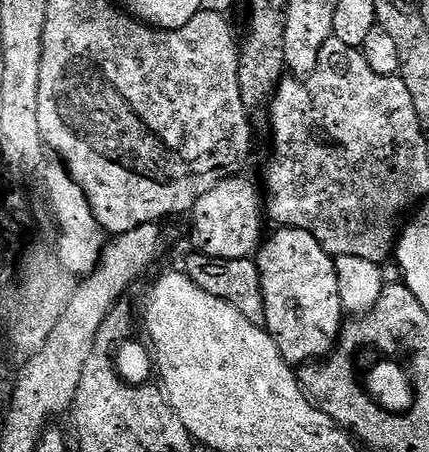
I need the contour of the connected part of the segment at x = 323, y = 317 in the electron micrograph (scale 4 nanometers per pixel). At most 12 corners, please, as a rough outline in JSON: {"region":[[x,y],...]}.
{"region":[[305,230],[257,253],[265,327],[292,366],[345,323],[334,259]]}

